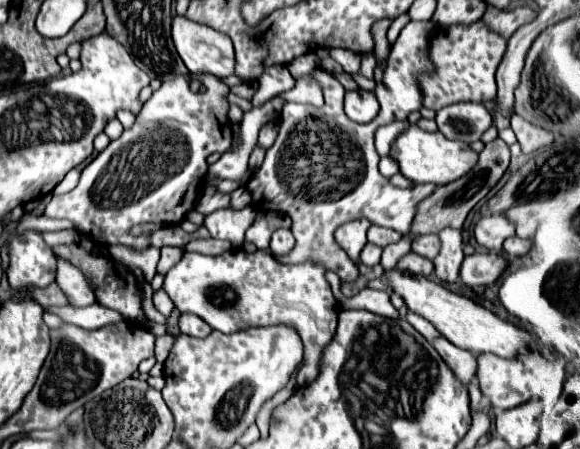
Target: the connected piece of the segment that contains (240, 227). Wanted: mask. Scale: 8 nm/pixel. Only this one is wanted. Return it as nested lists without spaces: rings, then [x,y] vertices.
[[[245,207],[241,211],[219,209],[205,217],[205,227],[209,229],[213,239],[231,241],[235,247],[241,247],[245,241],[245,231],[251,227],[253,219],[255,219],[253,207]]]

